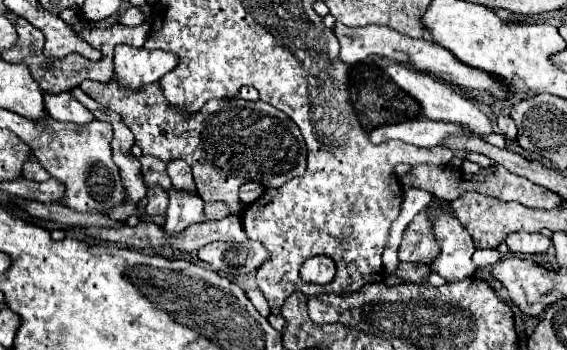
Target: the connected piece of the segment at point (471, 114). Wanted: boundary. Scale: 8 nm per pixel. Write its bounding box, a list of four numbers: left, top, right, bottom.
[386,64,494,138]

